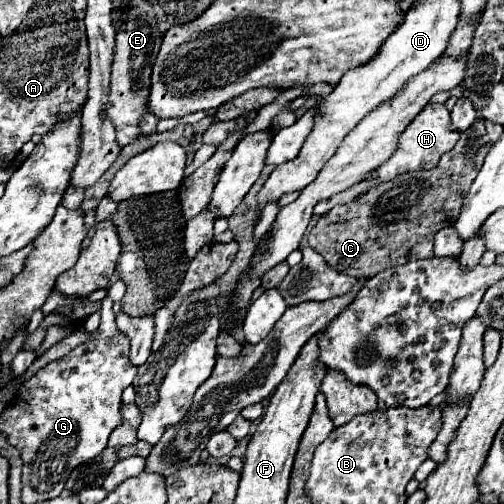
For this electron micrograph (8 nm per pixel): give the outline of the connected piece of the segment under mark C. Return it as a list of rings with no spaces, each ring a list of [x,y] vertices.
[[[477,118],[477,122],[461,134],[457,146],[439,160],[437,168],[407,172],[391,182],[377,184],[357,200],[335,206],[321,216],[309,232],[309,246],[319,252],[333,270],[355,278],[371,278],[385,268],[431,258],[435,234],[445,224],[457,220],[465,192],[469,192],[471,180],[477,176],[487,148],[489,136],[485,124],[483,118]]]

